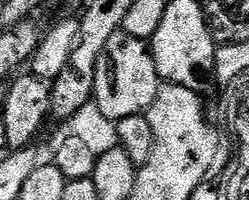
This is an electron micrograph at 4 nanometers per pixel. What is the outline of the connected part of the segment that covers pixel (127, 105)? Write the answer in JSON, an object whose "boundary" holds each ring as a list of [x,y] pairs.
{"boundary":[[[119,30],[108,38],[100,58],[96,62],[96,82],[94,83],[93,107],[98,107],[98,112],[106,120],[117,122],[129,116],[140,116],[150,111],[152,102],[156,98],[160,87],[158,71],[154,56],[150,53],[150,45],[147,41],[128,34],[125,30]]]}

